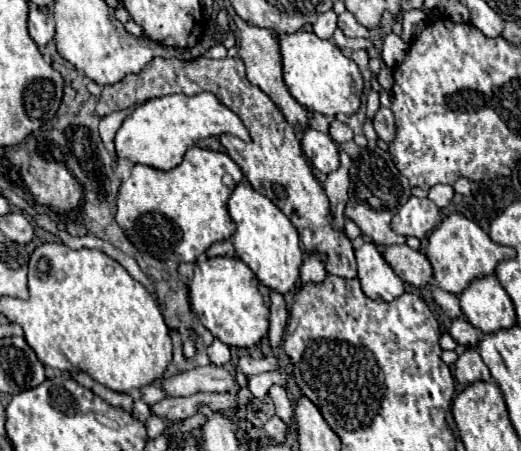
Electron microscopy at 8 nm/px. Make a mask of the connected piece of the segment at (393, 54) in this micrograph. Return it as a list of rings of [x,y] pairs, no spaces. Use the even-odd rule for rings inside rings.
[[[388,34],[384,38],[382,44],[382,60],[388,68],[396,68],[396,64],[402,64],[408,56],[408,44],[396,36],[396,34]]]

